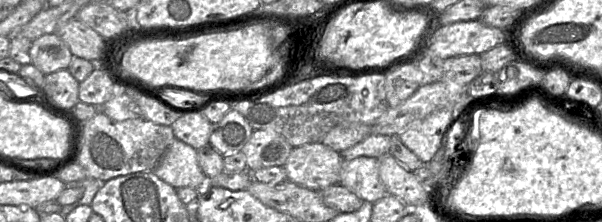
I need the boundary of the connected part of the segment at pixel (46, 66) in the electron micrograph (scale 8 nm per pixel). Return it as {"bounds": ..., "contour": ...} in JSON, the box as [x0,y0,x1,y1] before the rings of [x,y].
{"bounds":[31,33,74,75],"contour":[[[57,33],[44,34],[32,41],[31,63],[44,75],[68,69],[74,56]]]}

